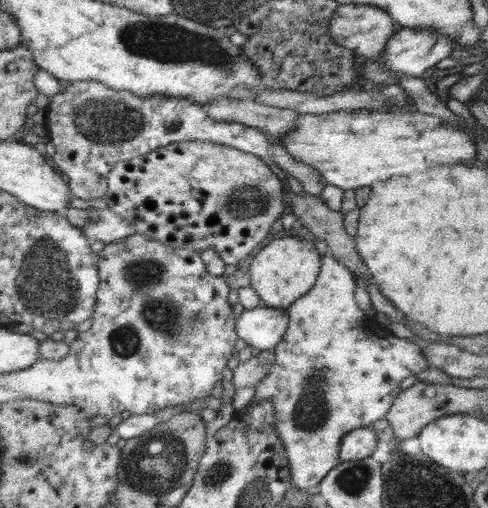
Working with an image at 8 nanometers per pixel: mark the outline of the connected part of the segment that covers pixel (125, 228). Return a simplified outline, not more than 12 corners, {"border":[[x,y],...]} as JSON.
{"border":[[109,207],[89,210],[81,228],[106,245],[137,233]]}

